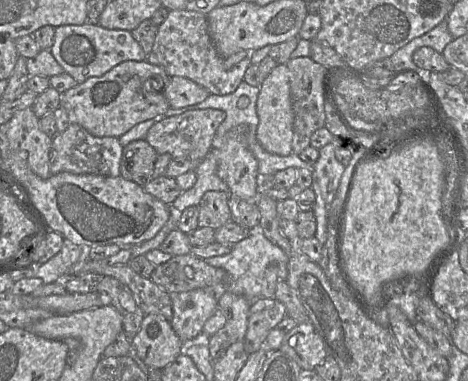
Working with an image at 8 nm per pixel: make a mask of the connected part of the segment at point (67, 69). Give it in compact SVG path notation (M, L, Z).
M88 21L82 25L55 27L54 42L49 51L64 72L71 75L78 84L85 82L88 78L102 76L124 61L147 59L147 54L133 38L131 31L107 29Z

